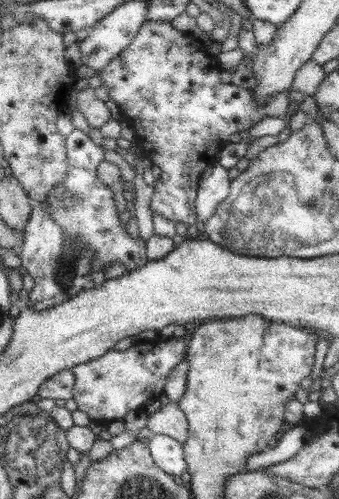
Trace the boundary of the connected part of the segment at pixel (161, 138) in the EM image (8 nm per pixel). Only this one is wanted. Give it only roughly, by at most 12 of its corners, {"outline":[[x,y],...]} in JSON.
{"outline":[[146,21],[95,72],[161,171],[150,211],[193,227],[202,170],[264,117],[210,49]]}

